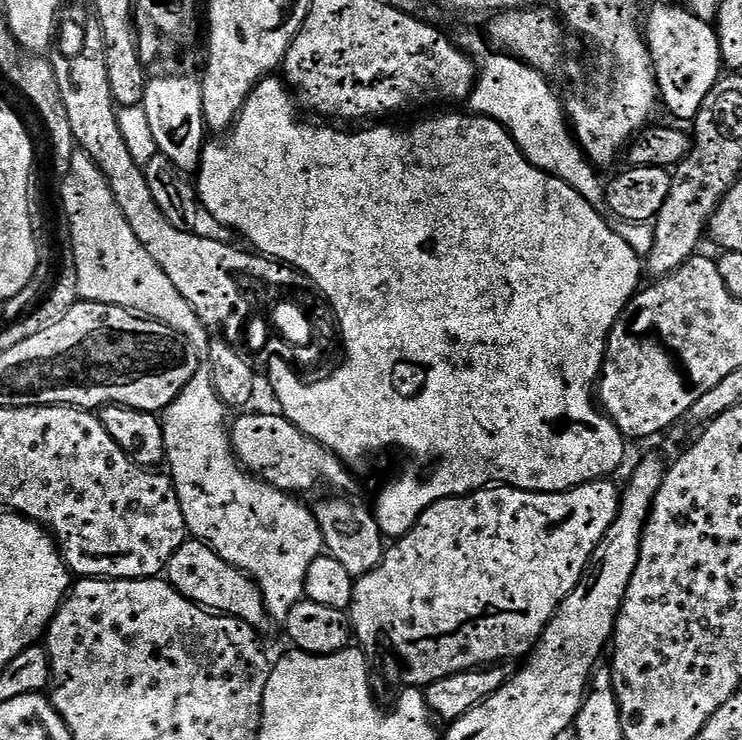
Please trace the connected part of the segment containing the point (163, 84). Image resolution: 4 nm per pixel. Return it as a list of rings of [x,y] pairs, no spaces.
[[[160,76],[149,79],[143,105],[146,118],[150,118],[150,130],[154,134],[156,151],[170,158],[178,170],[189,174],[200,171],[200,159],[206,143],[206,125],[202,114],[202,90],[200,81],[192,76]]]

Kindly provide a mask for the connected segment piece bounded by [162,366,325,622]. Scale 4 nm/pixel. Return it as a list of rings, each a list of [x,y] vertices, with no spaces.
[[[201,366],[194,378],[186,382],[182,394],[178,394],[178,398],[174,398],[174,402],[170,402],[170,406],[162,413],[166,468],[176,487],[189,533],[195,539],[209,544],[226,562],[247,572],[264,592],[264,604],[268,607],[269,617],[273,621],[284,622],[292,607],[305,599],[306,574],[312,563],[325,551],[324,535],[316,521],[315,511],[309,505],[307,508],[299,504],[295,495],[253,476],[241,465],[232,450],[228,415],[230,409],[218,396],[212,381],[212,369]]]

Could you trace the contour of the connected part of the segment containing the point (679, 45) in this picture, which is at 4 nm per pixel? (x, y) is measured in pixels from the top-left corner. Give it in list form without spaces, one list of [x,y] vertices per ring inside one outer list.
[[[656,4],[646,12],[646,39],[652,55],[652,69],[656,71],[659,99],[672,116],[695,121],[706,94],[722,78],[720,39],[711,23],[698,18],[687,7],[676,4]]]

